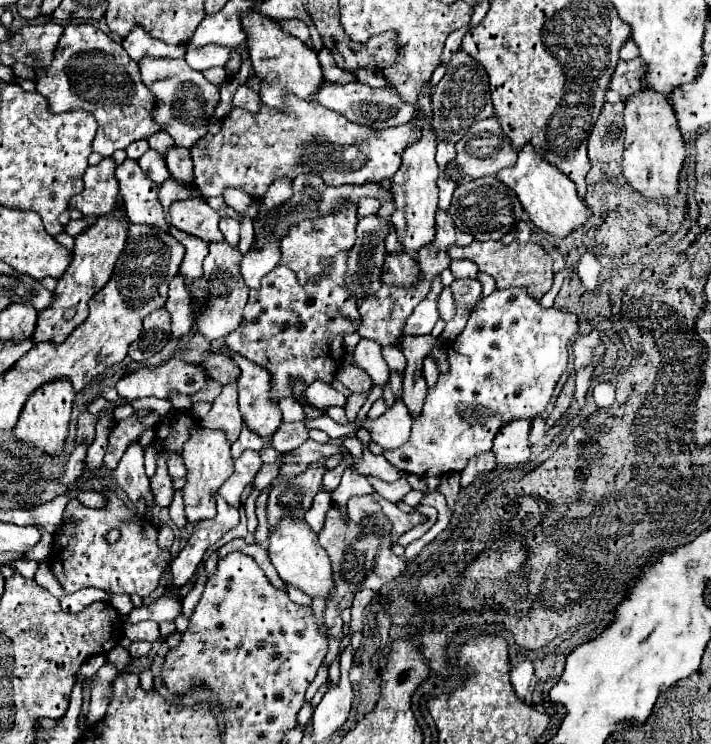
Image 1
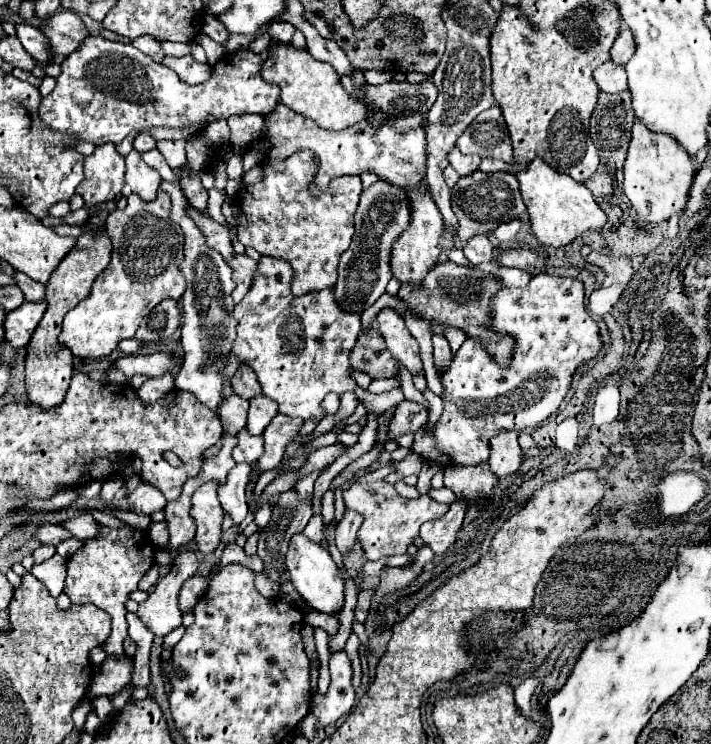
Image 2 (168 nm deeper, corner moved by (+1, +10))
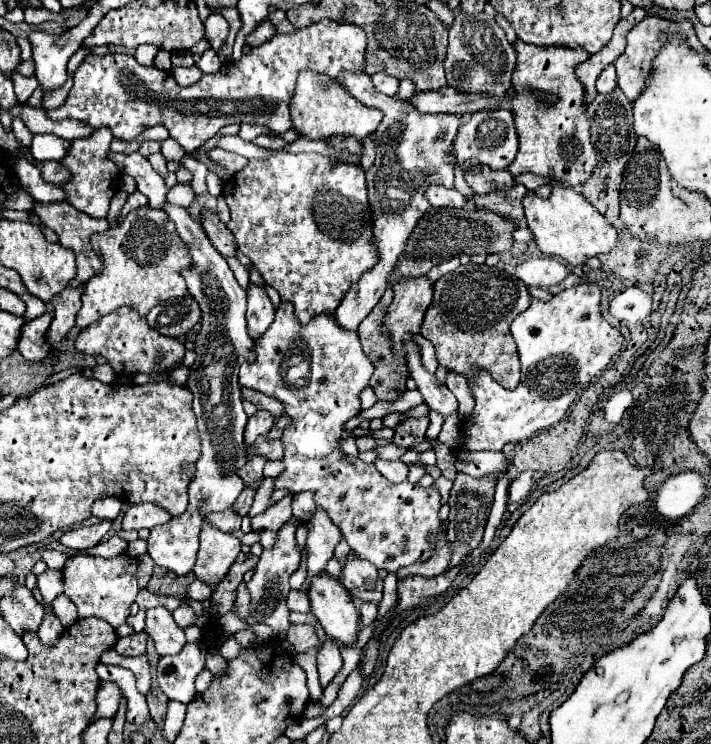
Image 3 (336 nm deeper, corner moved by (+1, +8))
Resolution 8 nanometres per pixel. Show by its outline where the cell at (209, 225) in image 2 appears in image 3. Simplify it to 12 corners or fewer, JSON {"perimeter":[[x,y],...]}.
{"perimeter":[[228,260],[238,284],[248,290],[248,270],[236,260]]}

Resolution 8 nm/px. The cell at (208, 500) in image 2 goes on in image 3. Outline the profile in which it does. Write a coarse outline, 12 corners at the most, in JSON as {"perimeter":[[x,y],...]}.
{"perimeter":[[204,522],[194,576],[212,590],[242,542]]}

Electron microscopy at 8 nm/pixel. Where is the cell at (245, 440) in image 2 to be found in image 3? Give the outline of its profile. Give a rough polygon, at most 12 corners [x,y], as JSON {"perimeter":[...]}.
{"perimeter":[[248,454],[240,478],[258,490],[264,482],[264,458]]}

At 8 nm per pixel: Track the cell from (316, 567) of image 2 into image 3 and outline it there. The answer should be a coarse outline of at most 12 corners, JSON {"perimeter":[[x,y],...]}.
{"perimeter":[[326,572],[308,590],[312,614],[334,642],[352,646],[360,612]]}

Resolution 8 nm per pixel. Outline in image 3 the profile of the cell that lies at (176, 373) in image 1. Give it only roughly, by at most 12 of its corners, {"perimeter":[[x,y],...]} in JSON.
{"perimeter":[[280,304],[240,384],[278,398],[286,470],[352,554],[434,552],[440,494],[348,462],[374,372],[334,316]]}

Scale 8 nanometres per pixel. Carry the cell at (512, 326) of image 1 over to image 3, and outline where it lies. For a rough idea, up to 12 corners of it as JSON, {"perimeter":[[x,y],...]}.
{"perimeter":[[580,284],[512,322],[522,380],[486,372],[456,450],[558,424],[622,350]]}

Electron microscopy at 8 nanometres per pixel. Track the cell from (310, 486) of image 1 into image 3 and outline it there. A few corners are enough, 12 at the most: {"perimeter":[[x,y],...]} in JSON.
{"perimeter":[[292,518],[262,552],[246,584],[248,626],[290,628],[288,578],[298,570]]}

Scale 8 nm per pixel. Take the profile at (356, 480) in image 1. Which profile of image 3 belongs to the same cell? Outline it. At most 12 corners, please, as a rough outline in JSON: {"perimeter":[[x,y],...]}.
{"perimeter":[[352,554],[342,584],[356,600],[380,604],[378,570]]}

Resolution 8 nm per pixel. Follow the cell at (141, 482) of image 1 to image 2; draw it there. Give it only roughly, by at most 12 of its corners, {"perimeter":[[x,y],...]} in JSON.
{"perimeter":[[140,482],[128,494],[130,510],[164,510],[166,498],[156,486]]}

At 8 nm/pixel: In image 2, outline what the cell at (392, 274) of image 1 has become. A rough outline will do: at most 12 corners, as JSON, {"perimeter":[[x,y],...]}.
{"perimeter":[[436,264],[398,296],[428,322],[484,338],[508,366],[514,340],[490,334],[490,270]]}

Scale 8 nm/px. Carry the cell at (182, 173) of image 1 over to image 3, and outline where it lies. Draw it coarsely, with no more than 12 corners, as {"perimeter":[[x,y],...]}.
{"perimeter":[[212,212],[202,226],[212,246],[226,258],[236,256],[236,238]]}

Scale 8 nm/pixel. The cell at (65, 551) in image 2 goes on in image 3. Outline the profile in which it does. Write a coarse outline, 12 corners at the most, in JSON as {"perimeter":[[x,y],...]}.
{"perimeter":[[120,536],[98,544],[83,553],[114,558],[126,552],[128,542]]}

